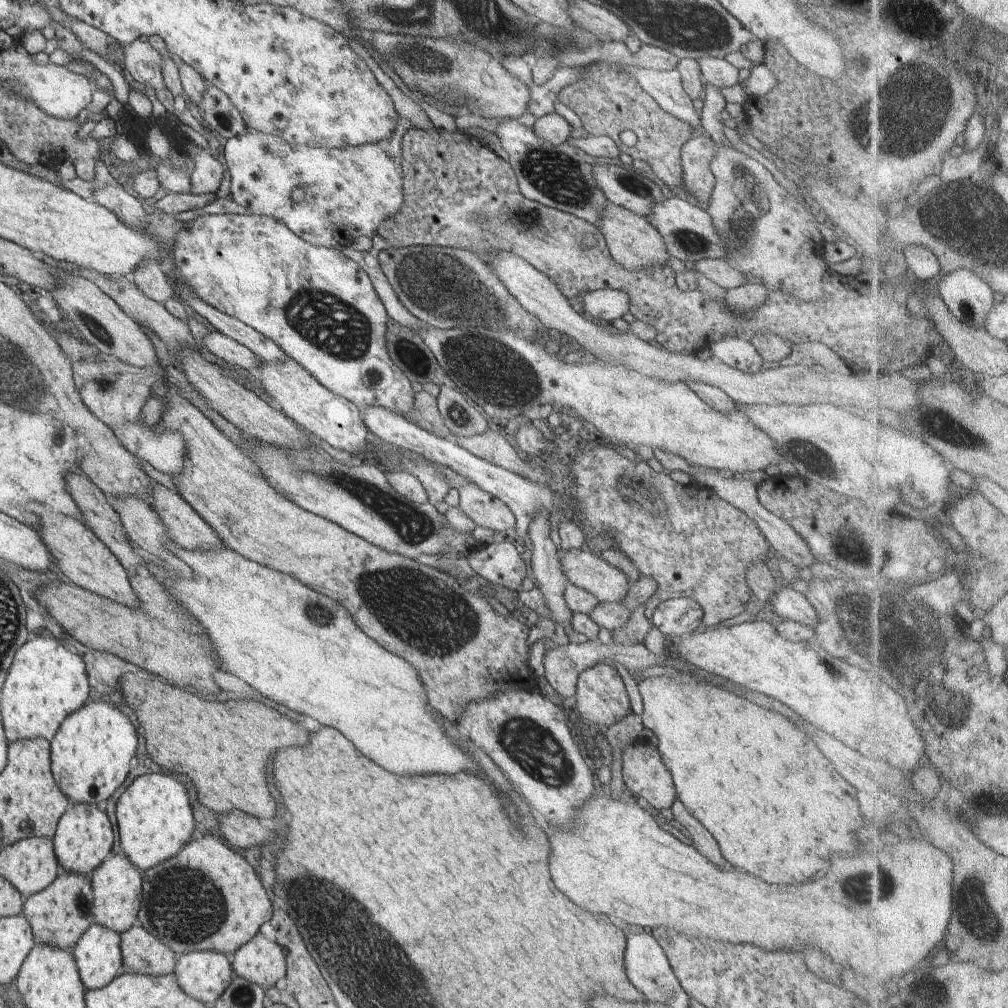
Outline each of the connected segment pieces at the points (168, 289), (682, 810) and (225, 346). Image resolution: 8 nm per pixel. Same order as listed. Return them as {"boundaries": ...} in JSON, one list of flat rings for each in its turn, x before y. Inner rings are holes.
{"boundaries":[[[146,259,132,272,135,285,148,297,164,304,169,298,176,295,168,276,162,269,160,262]],[[676,799,671,806,671,810,675,815,675,819,690,832,690,838,694,841,694,847,701,852,712,864,720,866,724,870,732,870,733,864,728,862,719,849,717,840,702,826,699,820,696,820,687,808]],[[209,327,208,334,203,338,203,344,214,356,224,360,228,364,245,368,256,373,259,364,262,363,248,347,227,337,216,329]]]}

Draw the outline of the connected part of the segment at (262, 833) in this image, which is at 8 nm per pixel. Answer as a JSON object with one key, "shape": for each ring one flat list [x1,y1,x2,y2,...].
{"shape":[[232,810,230,814,217,815,217,817,222,836,234,848,244,849,256,845,267,847,275,835,273,831,258,824,256,818,240,810]]}

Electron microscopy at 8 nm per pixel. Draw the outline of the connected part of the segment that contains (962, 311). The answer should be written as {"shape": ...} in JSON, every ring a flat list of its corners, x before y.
{"shape":[[960,269,943,275,938,284,940,296,961,321,986,328,988,315,997,303,996,290,988,281,972,269]]}

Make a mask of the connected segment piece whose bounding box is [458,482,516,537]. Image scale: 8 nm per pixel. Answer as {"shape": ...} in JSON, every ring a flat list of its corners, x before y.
{"shape":[[468,482,459,490,459,506,464,514,471,518,476,525,488,527,498,533,499,537,510,536,516,526,514,513,496,497,482,490,477,484]]}

